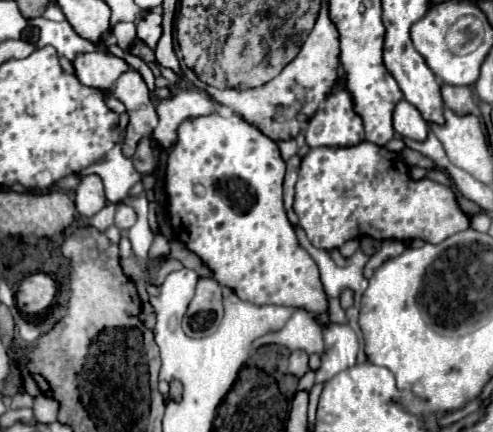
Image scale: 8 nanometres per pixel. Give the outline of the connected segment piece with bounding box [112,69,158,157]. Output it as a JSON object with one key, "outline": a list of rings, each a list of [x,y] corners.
{"outline":[[[130,69],[118,77],[112,93],[126,105],[126,111],[130,115],[130,123],[128,123],[126,137],[124,137],[124,153],[128,157],[132,157],[136,151],[136,143],[144,135],[150,135],[152,129],[158,125],[156,105],[150,97],[150,91],[148,91],[142,75],[134,69]]]}

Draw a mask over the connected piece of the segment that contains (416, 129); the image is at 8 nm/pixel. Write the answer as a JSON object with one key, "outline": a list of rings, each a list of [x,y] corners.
{"outline":[[[402,99],[394,109],[394,129],[400,137],[414,141],[424,141],[428,135],[428,123],[422,119],[420,111],[406,99]]]}

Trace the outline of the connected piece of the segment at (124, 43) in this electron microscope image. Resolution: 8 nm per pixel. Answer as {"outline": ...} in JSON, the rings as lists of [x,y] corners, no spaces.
{"outline":[[[116,23],[112,27],[112,35],[116,37],[118,45],[128,51],[130,45],[136,41],[136,25],[134,23]]]}

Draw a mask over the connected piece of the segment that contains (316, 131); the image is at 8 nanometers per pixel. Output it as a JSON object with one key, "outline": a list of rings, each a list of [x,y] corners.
{"outline":[[[346,75],[340,77],[342,87],[336,89],[314,113],[306,127],[306,143],[310,147],[336,145],[348,147],[364,141],[364,125],[362,117],[354,111],[354,99],[346,91],[344,81]]]}

